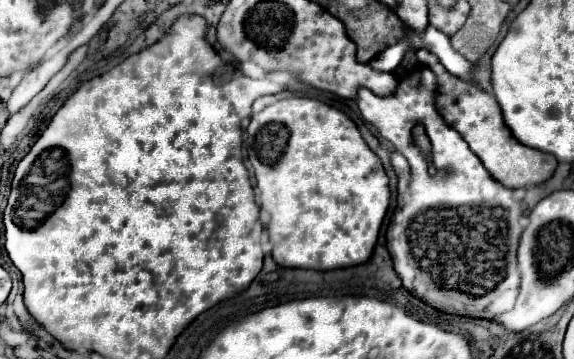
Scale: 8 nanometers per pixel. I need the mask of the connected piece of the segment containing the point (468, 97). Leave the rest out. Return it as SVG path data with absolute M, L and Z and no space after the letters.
M418 50L416 58L420 64L428 66L438 76L438 94L436 94L438 112L452 128L456 128L462 134L470 150L482 160L482 164L486 166L486 170L492 174L494 180L498 180L506 188L526 188L528 184L546 182L554 174L554 168L558 164L556 158L552 154L532 150L522 142L514 140L510 128L502 120L502 110L490 92L484 92L470 80L462 80L446 72L446 68L432 52Z

